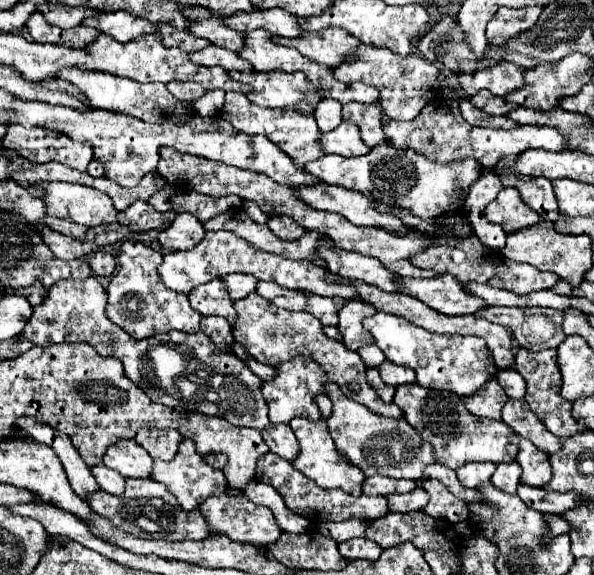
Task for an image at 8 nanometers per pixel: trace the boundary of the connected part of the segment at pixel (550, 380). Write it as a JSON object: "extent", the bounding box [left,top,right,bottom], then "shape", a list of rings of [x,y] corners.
{"extent":[514,348,578,438],"shape":[[[520,348],[520,352],[516,354],[516,364],[514,368],[518,372],[522,372],[522,376],[528,382],[528,392],[526,392],[526,402],[530,404],[532,412],[544,422],[544,426],[556,434],[558,438],[568,438],[578,434],[578,422],[572,418],[570,410],[572,410],[572,402],[570,400],[562,400],[558,388],[562,386],[562,374],[558,372],[558,362],[556,362],[556,350],[544,350],[544,352],[530,352]]]}

